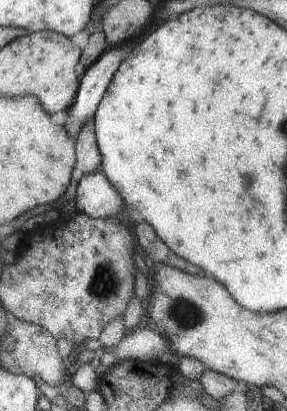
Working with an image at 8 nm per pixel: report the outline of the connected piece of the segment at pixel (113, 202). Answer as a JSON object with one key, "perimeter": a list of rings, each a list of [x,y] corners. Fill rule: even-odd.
{"perimeter":[[[96,171],[84,175],[78,181],[74,200],[78,212],[86,213],[92,218],[120,216],[122,209],[126,206],[120,193],[106,175]]]}

